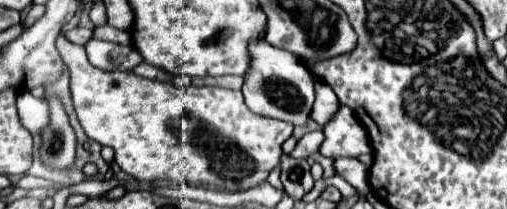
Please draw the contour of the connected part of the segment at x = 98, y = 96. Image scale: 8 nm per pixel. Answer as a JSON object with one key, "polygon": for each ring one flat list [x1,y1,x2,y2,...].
{"polygon":[[64,35,58,37,56,41,58,51,62,53,64,63,70,69,70,89,72,89,72,99,74,99,74,109,78,115,78,121,82,125,82,129,86,131,86,135,94,141,98,141,100,145,110,145,114,149,114,161,120,161,120,169,128,175,132,175,138,181,176,181,176,183,186,183,192,187,204,187,204,189,216,189,216,191,248,191,252,187,258,187,260,183,264,183,270,175,270,169,278,165,280,155,282,155,282,143,292,135,292,125,288,121,280,121,280,119,272,119,272,117,262,117,258,113,252,113,246,105,244,105,244,97,240,91,232,91,232,89,222,89,222,87,178,87,174,83,160,83,160,81,152,81,146,77,140,77,136,73,120,73,120,71,112,71,112,73,104,73,102,69,96,69,90,65,90,61,86,59,84,47,82,45,74,45,68,43,68,39]]}

